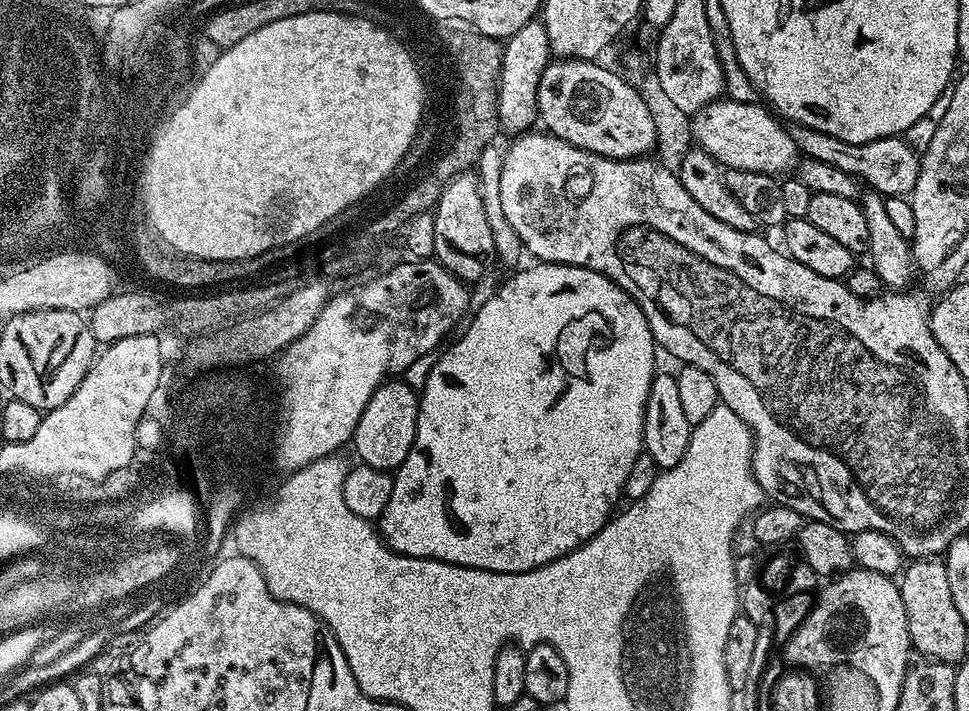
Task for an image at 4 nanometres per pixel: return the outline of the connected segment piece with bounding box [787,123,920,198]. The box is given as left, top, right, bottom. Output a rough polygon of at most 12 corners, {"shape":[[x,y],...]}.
{"shape":[[787,125],[801,157],[838,166],[873,192],[907,197],[920,156],[907,139],[842,142]]}

